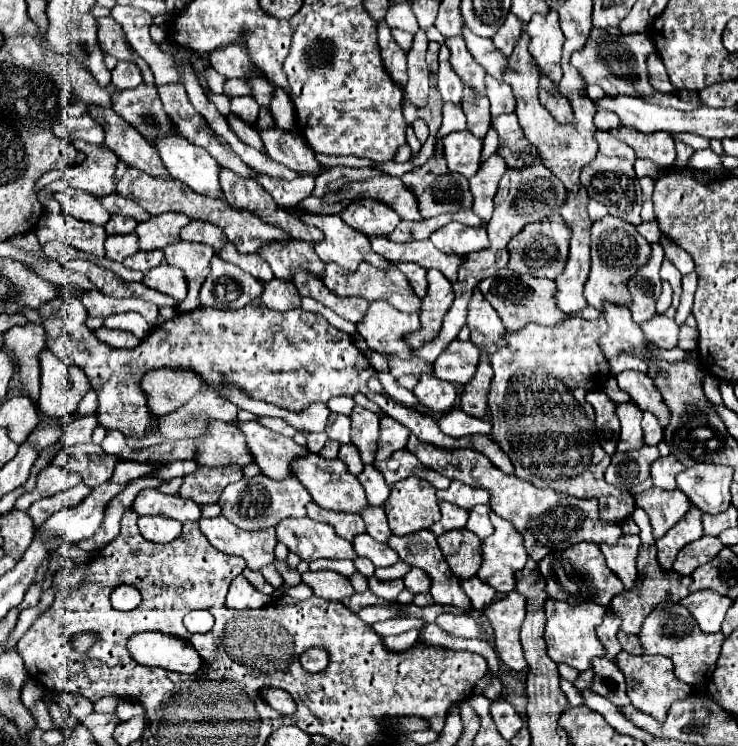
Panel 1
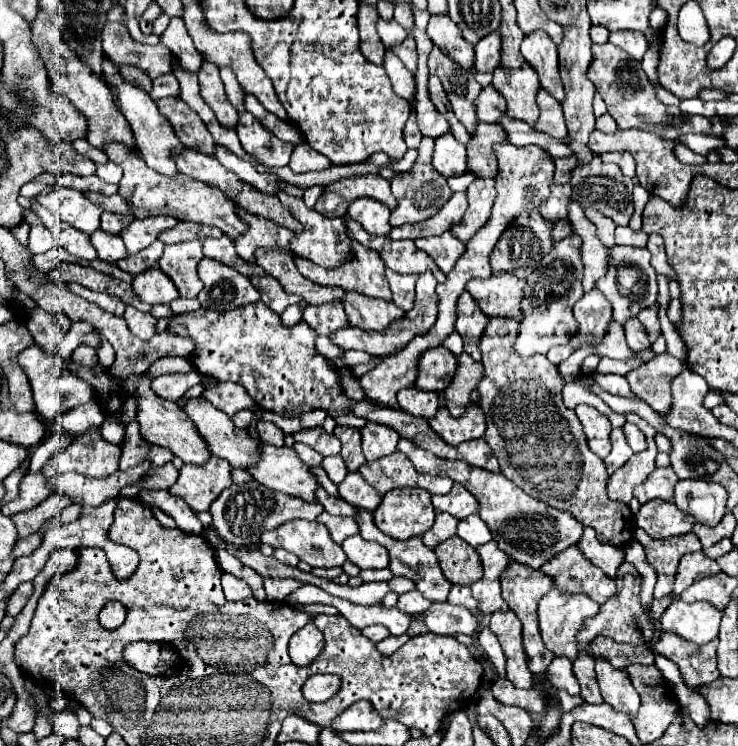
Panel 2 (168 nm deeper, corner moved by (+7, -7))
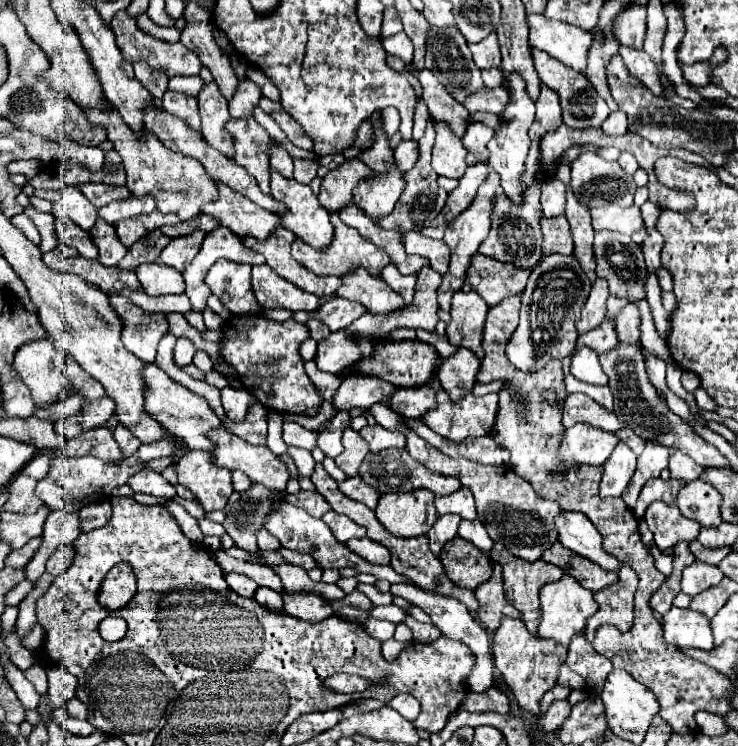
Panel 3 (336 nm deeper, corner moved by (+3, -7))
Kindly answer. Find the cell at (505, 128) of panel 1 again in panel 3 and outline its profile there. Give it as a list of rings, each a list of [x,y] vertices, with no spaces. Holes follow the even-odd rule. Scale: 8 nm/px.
[[[472,124],[464,136],[462,136],[462,144],[468,150],[466,162],[472,166],[476,162],[488,162],[488,142],[492,138],[494,130],[484,126],[484,124]]]

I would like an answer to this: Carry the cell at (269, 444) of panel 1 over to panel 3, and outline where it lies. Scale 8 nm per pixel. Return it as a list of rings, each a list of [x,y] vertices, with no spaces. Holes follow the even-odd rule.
[[[146,364],[142,368],[142,380],[144,380],[144,412],[160,422],[162,426],[168,426],[174,436],[178,436],[188,450],[212,450],[212,442],[204,438],[204,430],[210,430],[212,426],[220,426],[220,418],[214,414],[214,410],[208,406],[208,402],[194,392],[190,392],[186,386],[174,382],[162,368],[156,364]]]

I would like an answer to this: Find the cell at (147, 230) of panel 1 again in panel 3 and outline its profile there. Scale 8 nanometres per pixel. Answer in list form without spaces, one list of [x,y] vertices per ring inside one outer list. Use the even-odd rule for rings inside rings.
[[[154,210],[150,214],[140,214],[134,218],[126,218],[116,224],[116,234],[124,246],[132,246],[132,242],[138,242],[144,238],[144,234],[164,226],[164,224],[178,224],[180,220],[174,214],[162,214],[160,210]]]

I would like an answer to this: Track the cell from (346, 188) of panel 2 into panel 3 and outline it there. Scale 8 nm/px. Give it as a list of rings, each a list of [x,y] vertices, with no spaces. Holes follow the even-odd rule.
[[[358,158],[346,160],[340,168],[330,170],[322,178],[322,186],[320,186],[320,194],[318,194],[320,204],[330,212],[340,210],[344,204],[348,204],[352,200],[354,186],[360,180],[368,178],[368,174],[372,174],[372,170]]]

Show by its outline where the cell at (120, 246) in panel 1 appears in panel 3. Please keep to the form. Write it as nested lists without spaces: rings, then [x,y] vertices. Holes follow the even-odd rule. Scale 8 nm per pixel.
[[[102,218],[96,220],[94,228],[90,230],[92,234],[92,240],[100,252],[98,256],[98,262],[104,264],[104,266],[116,266],[124,254],[126,254],[126,246],[116,238],[116,232],[114,232],[114,226],[110,226],[108,222],[104,222]]]

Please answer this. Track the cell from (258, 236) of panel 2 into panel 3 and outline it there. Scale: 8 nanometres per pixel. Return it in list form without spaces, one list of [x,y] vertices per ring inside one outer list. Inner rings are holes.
[[[216,182],[216,186],[218,198],[206,204],[202,212],[214,216],[218,224],[228,226],[238,238],[252,236],[256,240],[264,240],[276,226],[280,226],[280,218],[276,214],[256,206],[252,200],[222,182]]]

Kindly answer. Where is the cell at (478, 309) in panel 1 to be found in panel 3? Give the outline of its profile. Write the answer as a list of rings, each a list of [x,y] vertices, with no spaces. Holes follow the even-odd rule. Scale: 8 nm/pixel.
[[[454,292],[450,322],[446,336],[452,346],[462,346],[472,350],[478,358],[484,358],[482,350],[482,330],[488,306],[476,292]]]

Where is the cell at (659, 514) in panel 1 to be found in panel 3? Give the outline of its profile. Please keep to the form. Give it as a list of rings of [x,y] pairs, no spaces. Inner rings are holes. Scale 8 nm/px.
[[[654,502],[646,508],[644,520],[650,528],[650,532],[654,534],[654,542],[660,550],[664,548],[672,548],[678,542],[686,540],[692,542],[696,540],[700,526],[696,526],[696,522],[692,522],[690,518],[684,518],[678,510],[678,506],[668,506],[664,502]]]

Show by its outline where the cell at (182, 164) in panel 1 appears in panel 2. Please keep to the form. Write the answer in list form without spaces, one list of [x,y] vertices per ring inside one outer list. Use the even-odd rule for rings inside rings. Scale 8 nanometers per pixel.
[[[104,60],[102,64],[102,70],[104,70],[104,78],[108,84],[116,86],[118,90],[118,100],[120,100],[120,112],[126,116],[132,132],[134,132],[134,140],[136,140],[136,150],[140,152],[142,160],[156,172],[164,174],[164,176],[170,176],[174,178],[178,174],[178,168],[176,168],[176,160],[180,158],[180,154],[184,152],[184,144],[176,138],[170,122],[158,112],[156,108],[156,102],[152,102],[152,98],[148,98],[148,94],[128,82],[122,82],[120,74],[118,74],[118,68]]]

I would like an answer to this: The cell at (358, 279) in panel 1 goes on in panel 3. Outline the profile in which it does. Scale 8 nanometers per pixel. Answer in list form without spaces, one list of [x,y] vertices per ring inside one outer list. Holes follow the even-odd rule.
[[[332,212],[330,218],[332,218],[332,224],[334,224],[332,244],[326,250],[316,250],[316,248],[304,244],[300,238],[296,238],[292,242],[292,256],[300,264],[304,264],[308,270],[312,270],[314,274],[336,274],[336,276],[342,276],[348,270],[356,268],[356,266],[364,266],[364,268],[368,268],[368,272],[372,272],[372,276],[378,276],[378,272],[390,262],[388,254],[384,250],[380,250],[376,244],[364,240],[360,234],[356,234],[356,230],[352,230],[344,222],[340,222],[338,212]]]

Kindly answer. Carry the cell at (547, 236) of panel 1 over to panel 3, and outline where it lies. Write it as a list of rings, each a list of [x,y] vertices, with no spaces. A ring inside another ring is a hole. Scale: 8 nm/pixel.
[[[534,184],[532,188],[528,188],[524,192],[522,204],[514,204],[512,200],[508,200],[502,192],[502,188],[498,188],[496,196],[494,196],[494,208],[490,214],[492,220],[492,228],[488,238],[480,244],[478,252],[496,260],[504,260],[504,262],[512,262],[514,266],[524,266],[524,268],[534,268],[540,260],[540,246],[542,246],[542,238],[540,238],[540,184]]]

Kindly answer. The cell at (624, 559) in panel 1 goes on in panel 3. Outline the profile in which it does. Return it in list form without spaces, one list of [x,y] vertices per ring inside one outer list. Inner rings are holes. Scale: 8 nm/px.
[[[560,510],[560,514],[556,514],[556,532],[558,542],[564,548],[576,554],[584,554],[584,558],[592,558],[592,562],[600,562],[600,566],[608,570],[618,570],[622,566],[622,562],[616,562],[616,558],[604,554],[600,532],[584,514]]]

